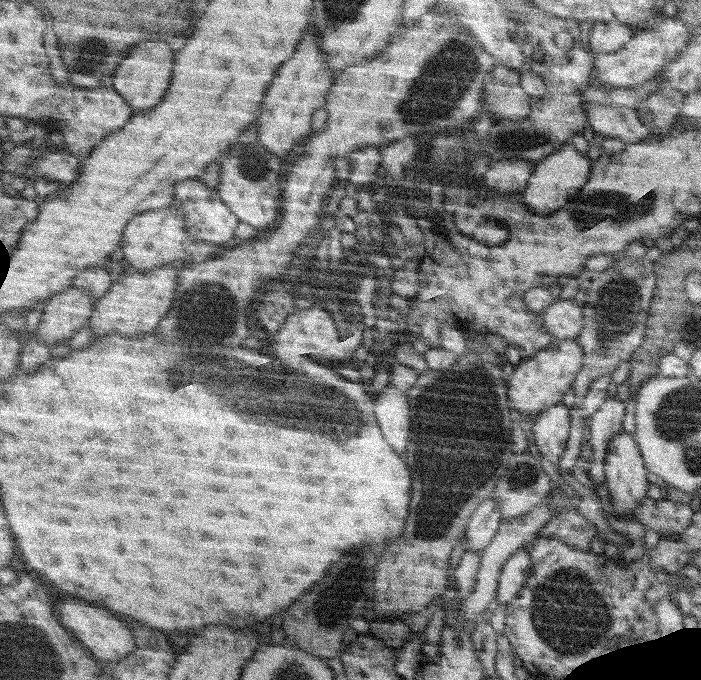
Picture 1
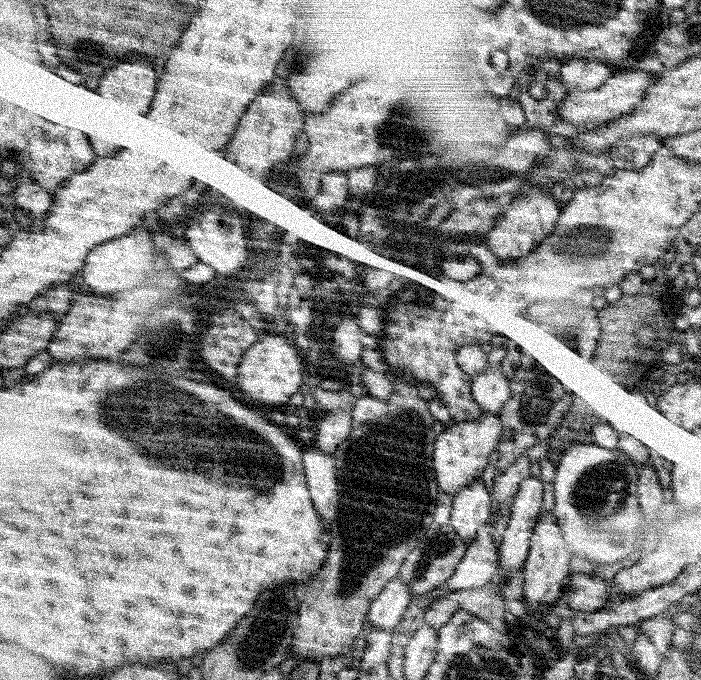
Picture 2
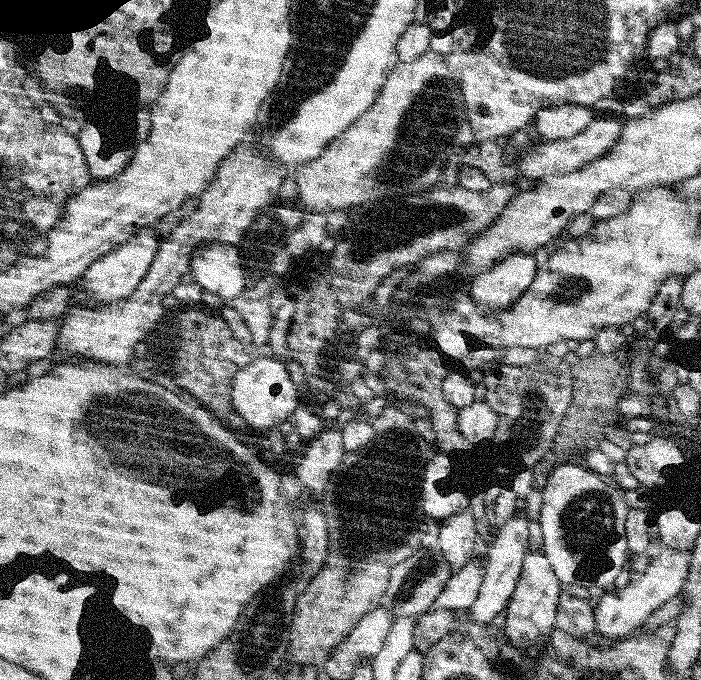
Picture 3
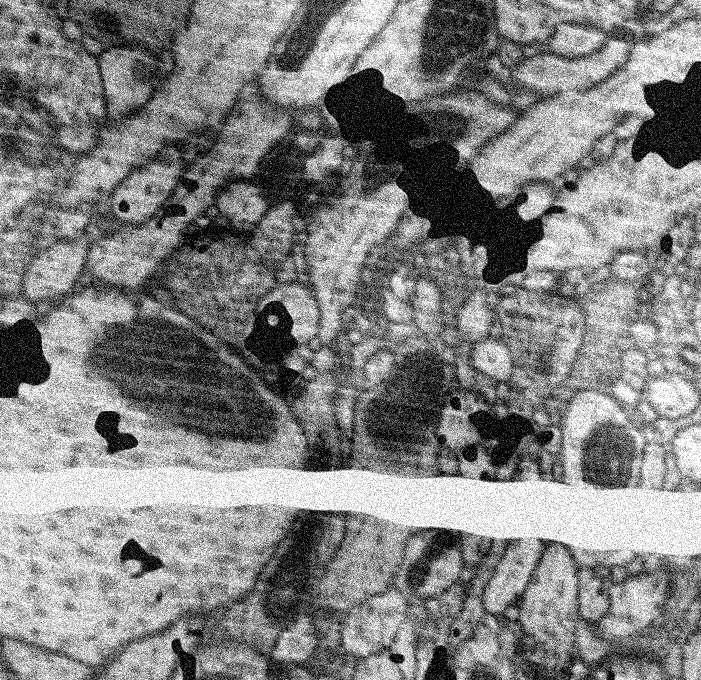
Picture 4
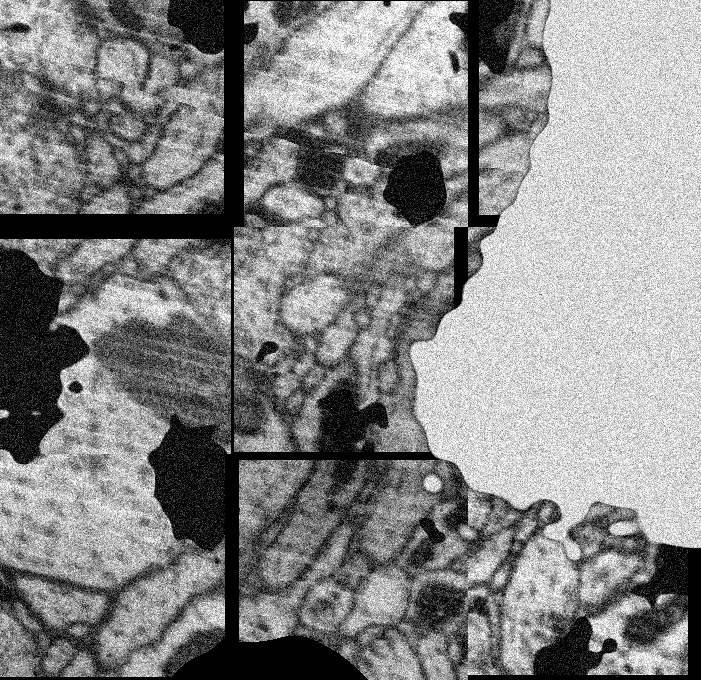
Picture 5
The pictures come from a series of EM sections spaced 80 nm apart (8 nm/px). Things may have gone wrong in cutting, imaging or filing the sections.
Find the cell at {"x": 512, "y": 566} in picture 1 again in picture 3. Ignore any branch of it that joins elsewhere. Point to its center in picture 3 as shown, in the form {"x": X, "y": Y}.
{"x": 410, "y": 672}

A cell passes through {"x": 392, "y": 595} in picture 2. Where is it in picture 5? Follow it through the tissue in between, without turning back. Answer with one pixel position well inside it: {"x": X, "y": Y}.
{"x": 381, "y": 600}

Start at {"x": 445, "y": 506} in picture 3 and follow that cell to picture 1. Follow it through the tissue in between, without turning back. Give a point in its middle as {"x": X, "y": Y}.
{"x": 538, "y": 384}

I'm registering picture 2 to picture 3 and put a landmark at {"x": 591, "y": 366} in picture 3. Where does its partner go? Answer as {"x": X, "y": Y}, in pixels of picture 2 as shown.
{"x": 613, "y": 316}

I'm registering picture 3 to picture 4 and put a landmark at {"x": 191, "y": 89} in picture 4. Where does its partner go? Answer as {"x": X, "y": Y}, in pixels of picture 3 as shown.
{"x": 172, "y": 158}

